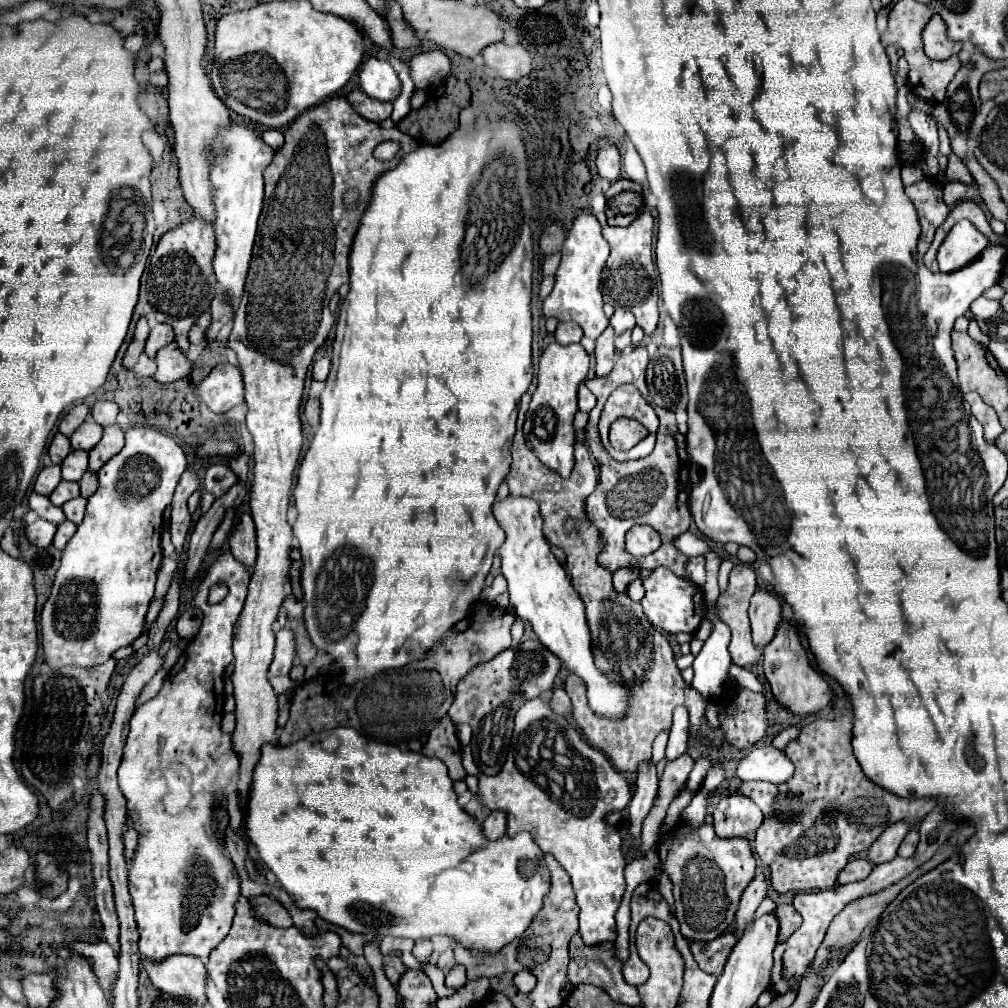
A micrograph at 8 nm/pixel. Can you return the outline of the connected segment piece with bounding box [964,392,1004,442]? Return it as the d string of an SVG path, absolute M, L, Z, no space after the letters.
M974 392L966 394L964 400L970 402L970 406L972 406L972 416L984 426L984 436L986 436L986 440L992 442L992 440L1004 430L1004 428L1000 426L998 414L994 412L994 408L990 408L988 404L984 404L982 398L980 398L978 394L974 394Z

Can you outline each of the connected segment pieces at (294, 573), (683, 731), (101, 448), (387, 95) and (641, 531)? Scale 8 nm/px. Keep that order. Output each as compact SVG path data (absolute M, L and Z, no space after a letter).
M292 552L290 560L292 560L292 566L290 566L292 594L294 594L296 600L300 600L300 598L302 598L302 590L300 590L300 566L302 566L302 562L300 562L300 554L298 554L298 552Z
M678 706L674 710L674 724L670 730L670 740L666 748L665 758L667 761L674 760L676 756L684 754L688 749L688 728L690 728L690 718L688 718L688 708Z
M118 426L104 428L102 440L90 450L90 470L98 472L124 446L124 432Z
M366 58L360 68L362 90L380 102L394 102L400 96L402 84L394 68L380 58Z
M640 524L626 532L626 552L628 554L642 558L642 556L652 554L656 548L660 548L660 534L652 526Z

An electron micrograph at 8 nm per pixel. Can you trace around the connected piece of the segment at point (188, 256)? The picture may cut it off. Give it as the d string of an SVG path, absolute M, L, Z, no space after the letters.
M192 218L180 224L178 228L166 232L154 254L148 262L146 282L148 282L148 296L150 304L156 312L158 322L166 322L174 326L176 342L184 352L188 352L188 332L194 326L196 318L208 310L214 292L216 292L216 276L212 270L212 260L216 252L216 236L214 228L204 220Z

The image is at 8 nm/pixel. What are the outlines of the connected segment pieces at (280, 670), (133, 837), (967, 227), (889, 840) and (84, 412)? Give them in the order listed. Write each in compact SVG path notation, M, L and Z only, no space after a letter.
M282 628L276 632L276 650L274 660L270 664L270 674L288 674L294 666L294 634L290 628Z
M126 822L126 836L124 836L124 852L126 852L126 860L130 862L130 856L134 856L134 848L138 844L138 834L134 834L130 822Z
M960 220L952 226L938 250L940 272L954 272L972 264L986 246L988 238L976 226L970 220Z
M908 822L892 824L890 828L886 828L886 832L882 832L882 836L870 846L868 856L866 856L868 862L872 866L890 862L896 856L896 850L898 850L898 846L900 846L900 842L902 842L902 838L906 836L908 830L910 830L910 824Z
M78 404L78 406L74 406L74 408L62 418L62 422L60 422L60 432L62 432L64 436L72 436L72 432L84 422L84 418L88 416L88 412L90 412L88 404Z

